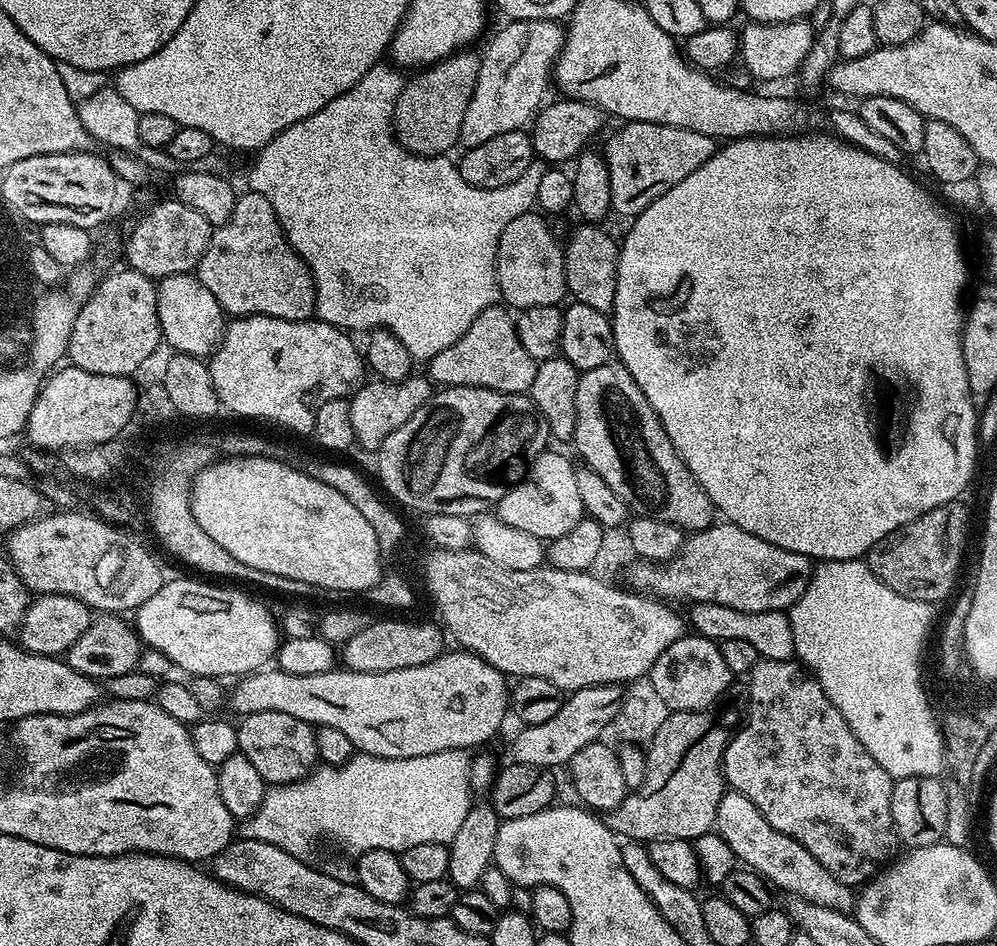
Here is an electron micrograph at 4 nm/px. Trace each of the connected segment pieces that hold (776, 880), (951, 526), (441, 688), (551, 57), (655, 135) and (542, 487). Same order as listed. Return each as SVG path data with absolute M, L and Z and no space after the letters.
M725 791L722 802L718 802L714 828L722 838L726 838L726 846L734 850L737 861L764 877L769 885L782 888L791 897L806 898L818 906L830 906L830 910L848 912L853 907L853 889L838 882L838 878L834 878L834 874L830 874L830 870L826 870L826 866L822 866L822 862L818 862L818 858L814 858L806 846L774 830L774 826L762 818L758 806L754 806L754 802L750 802L750 798L742 793Z
M959 499L926 510L914 522L886 534L866 557L871 572L882 583L906 598L935 605L944 600L956 584L960 563L964 560L964 543L968 540L968 512Z
M445 650L434 662L426 662L422 666L410 666L406 670L386 670L385 672L349 672L347 670L333 670L322 674L286 674L279 670L257 670L243 678L235 681L236 689L230 692L230 708L237 712L237 717L243 718L250 714L258 714L266 710L274 710L278 714L291 714L302 722L320 728L333 728L342 730L346 738L350 738L353 749L357 753L366 756L381 756L382 758L418 758L426 754L438 754L442 750L454 750L463 748L465 750L476 750L479 744L484 744L504 724L504 715L510 712L510 684L503 672L498 671L490 662L486 662L481 656L467 650Z
M514 20L505 25L480 57L478 86L474 86L466 118L462 118L460 144L465 149L482 146L498 134L523 129L545 103L544 95L554 76L565 29L554 20Z
M630 120L605 142L602 155L610 170L610 198L615 215L635 218L650 202L662 198L666 190L678 186L686 174L694 174L702 162L715 154L718 141L715 136L698 134L694 130L682 130L654 122Z
M546 450L528 470L528 475L509 487L508 493L495 505L495 515L506 526L526 530L534 538L551 542L574 530L578 522L585 519L582 497L578 494L578 482L574 479L576 468L560 452Z

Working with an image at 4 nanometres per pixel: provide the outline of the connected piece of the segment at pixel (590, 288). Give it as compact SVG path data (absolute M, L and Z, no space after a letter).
M584 222L572 232L564 249L564 277L568 287L567 295L575 303L591 306L593 310L608 314L614 306L614 294L618 286L618 262L620 244L599 223Z

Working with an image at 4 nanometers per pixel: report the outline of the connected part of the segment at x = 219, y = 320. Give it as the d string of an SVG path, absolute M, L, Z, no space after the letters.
M192 272L159 277L156 297L160 300L160 334L163 343L169 344L173 353L181 352L201 358L211 357L220 345L226 327L226 313L221 308L218 298L214 298L214 294L210 294L210 290L206 290L206 286L202 286L200 279Z

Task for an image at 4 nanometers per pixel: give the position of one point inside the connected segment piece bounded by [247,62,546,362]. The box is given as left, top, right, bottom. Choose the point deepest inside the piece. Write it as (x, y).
(394, 240)

